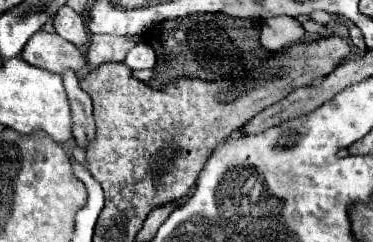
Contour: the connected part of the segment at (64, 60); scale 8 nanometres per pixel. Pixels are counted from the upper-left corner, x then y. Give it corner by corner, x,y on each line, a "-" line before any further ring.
43,30
37,32
37,36
29,40
29,44
25,44
25,52
21,52
21,56
31,66
49,70
53,74
63,74
67,70
79,72
87,64
83,52
77,46
61,40
61,36
57,34

